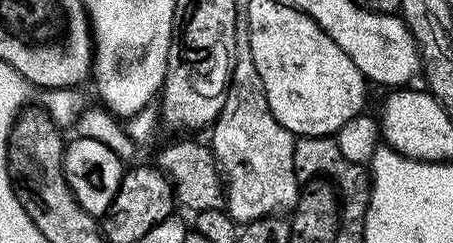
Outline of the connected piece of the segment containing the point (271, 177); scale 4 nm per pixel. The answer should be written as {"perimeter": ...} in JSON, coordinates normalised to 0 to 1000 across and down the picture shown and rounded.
{"perimeter":[[[545,70],[521,78],[521,218],[490,461],[464,523],[464,597],[477,675],[499,753],[499,860],[514,914],[536,922],[572,897],[618,889],[651,852],[667,778],[653,753],[658,704],[656,572],[596,461],[587,346],[570,313],[552,214]]]}

